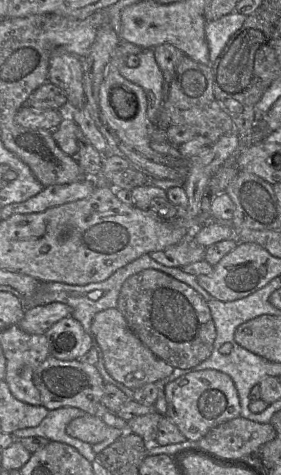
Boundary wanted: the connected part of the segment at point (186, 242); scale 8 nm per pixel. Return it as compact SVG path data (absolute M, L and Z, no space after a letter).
M188 232L176 245L150 254L153 260L167 266L181 268L183 266L205 260L206 248L199 244L193 232Z

